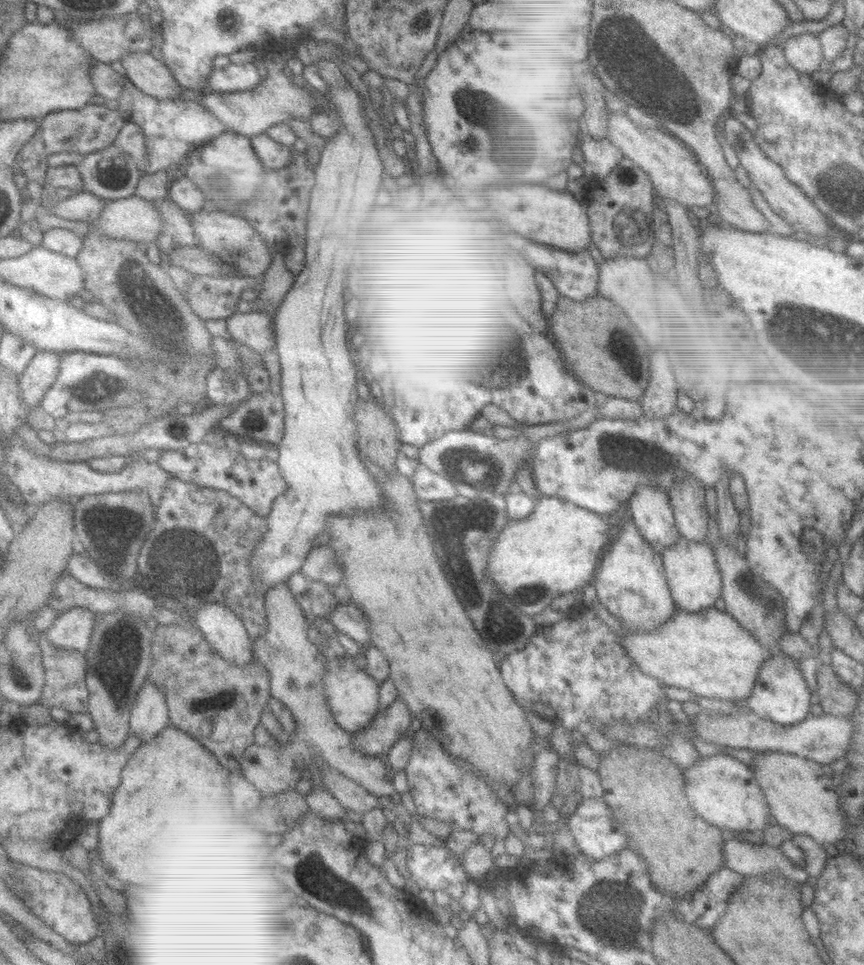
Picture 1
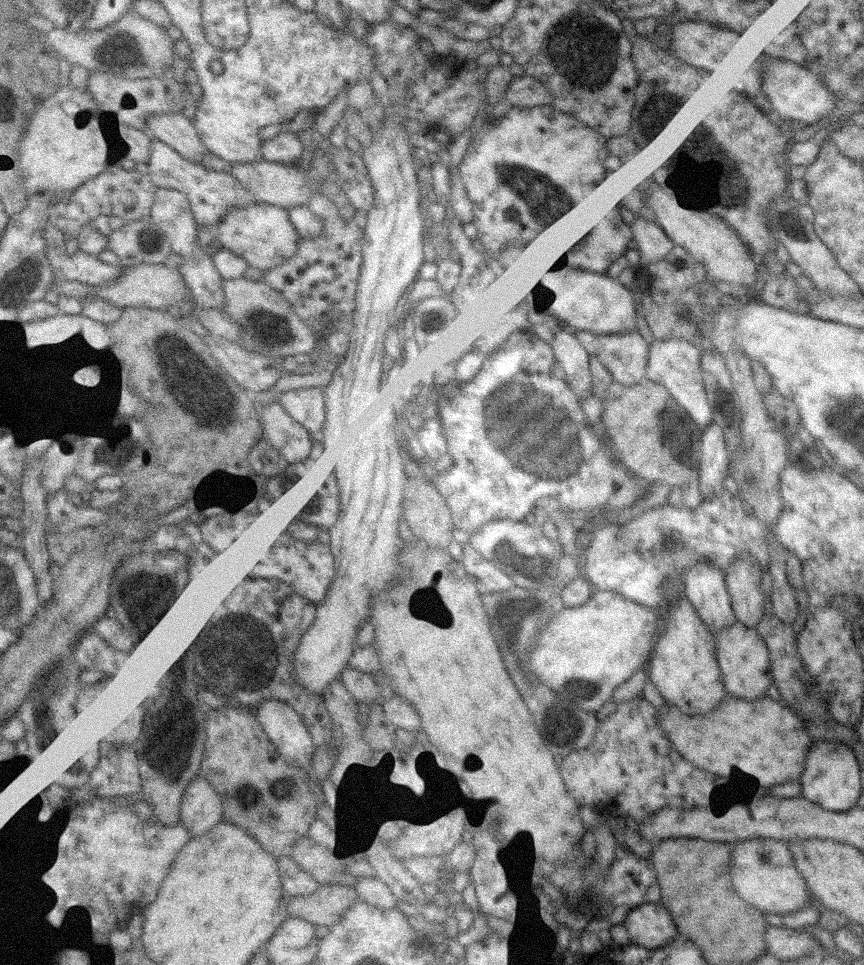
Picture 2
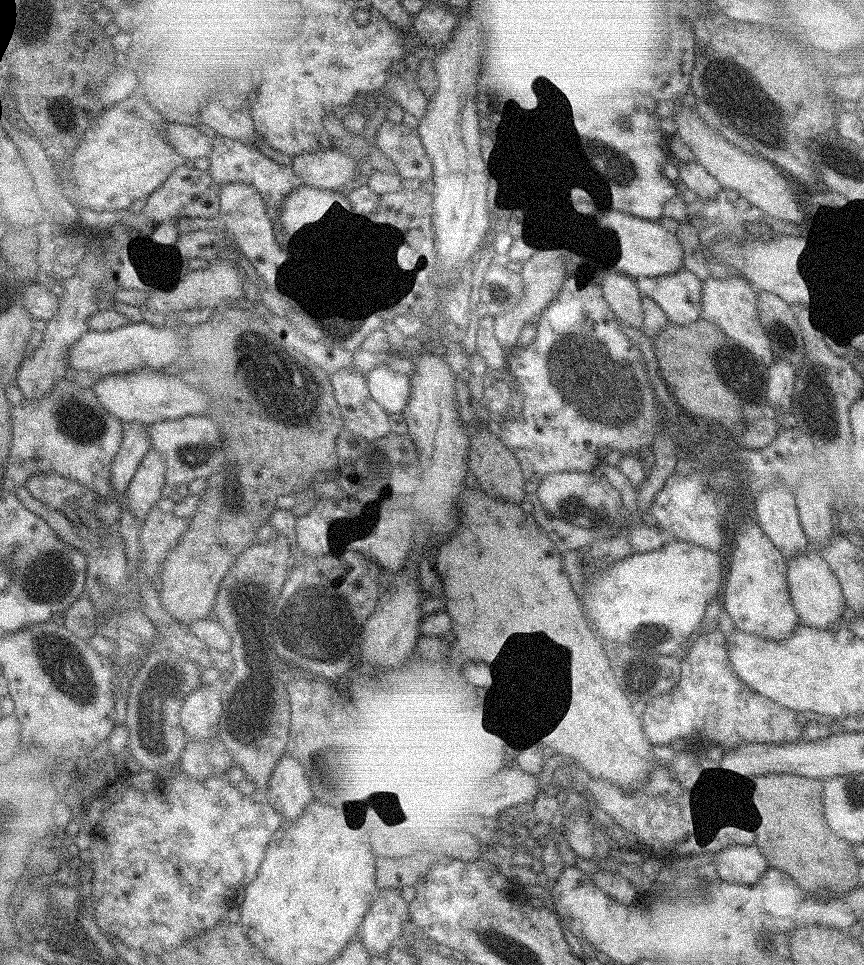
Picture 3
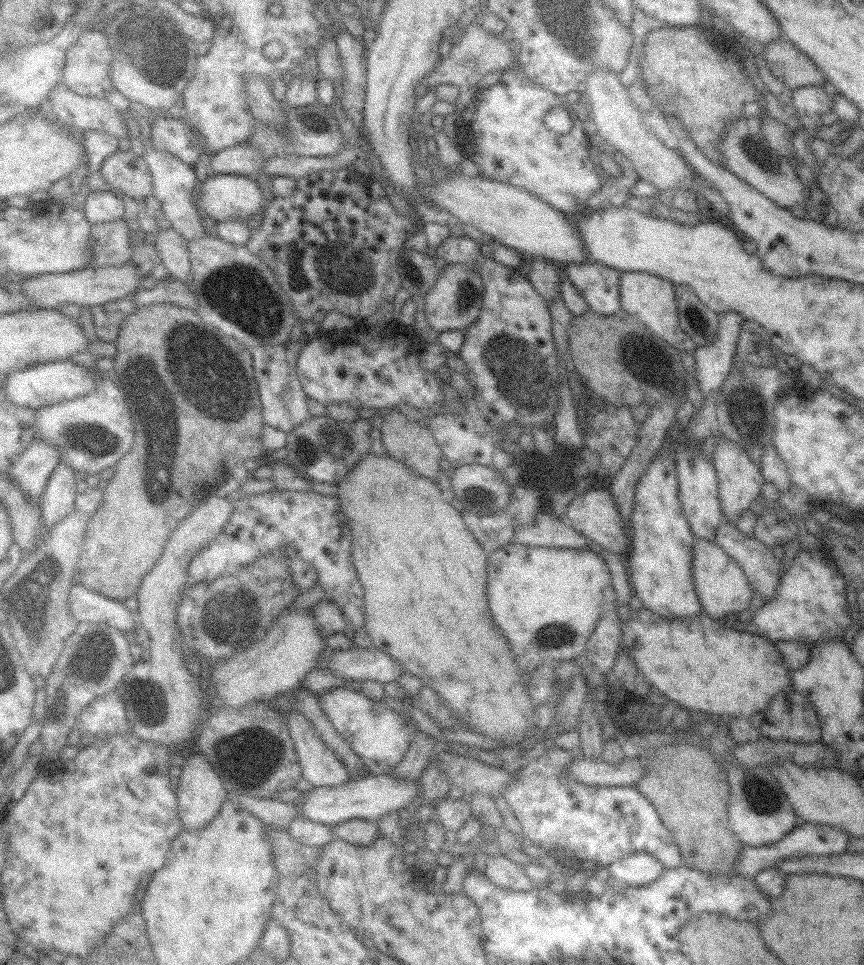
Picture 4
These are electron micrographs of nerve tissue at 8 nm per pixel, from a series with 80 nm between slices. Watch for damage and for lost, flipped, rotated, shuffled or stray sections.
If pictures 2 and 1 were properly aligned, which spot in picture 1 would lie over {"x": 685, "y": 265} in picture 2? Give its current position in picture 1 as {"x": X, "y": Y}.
{"x": 633, "y": 178}

